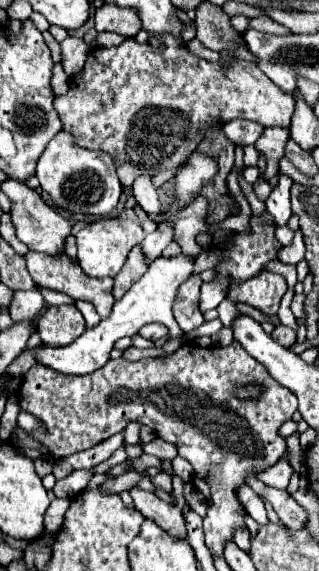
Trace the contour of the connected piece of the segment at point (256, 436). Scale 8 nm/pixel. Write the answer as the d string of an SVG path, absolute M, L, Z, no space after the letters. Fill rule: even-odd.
M234 340L226 348L200 348L186 342L168 358L146 358L136 362L126 358L108 360L106 366L88 376L66 376L34 364L26 374L26 382L20 386L20 406L44 424L46 432L30 432L28 436L48 448L56 460L92 448L102 440L124 432L130 422L146 424L154 428L162 440L176 444L178 454L194 466L194 486L208 500L208 514L204 518L206 546L212 554L222 554L224 542L232 540L234 526L244 526L246 512L238 502L238 488L244 484L244 476L256 476L256 472L276 464L286 452L286 440L278 436L278 428L282 422L292 418L298 408L298 400L290 390L276 384L268 370ZM248 382L264 386L260 400L238 400L232 394L234 386L244 386Z

